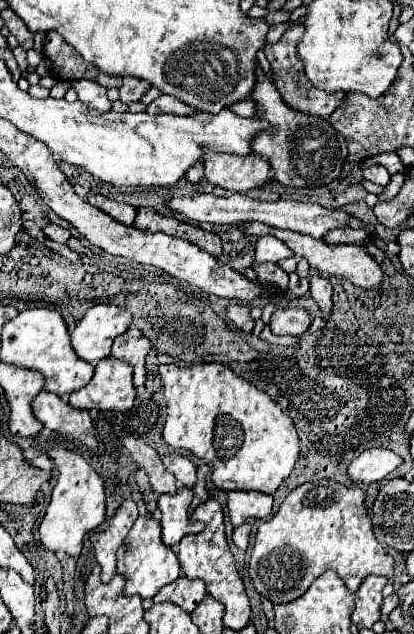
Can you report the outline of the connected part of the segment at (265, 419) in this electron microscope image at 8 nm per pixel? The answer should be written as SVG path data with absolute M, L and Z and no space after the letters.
M222 363L200 365L160 365L164 397L168 403L168 417L164 425L164 441L174 449L186 449L194 457L206 459L212 469L212 483L222 491L254 489L260 493L274 493L280 483L290 475L298 455L300 441L292 419L260 389L246 379L232 373Z

